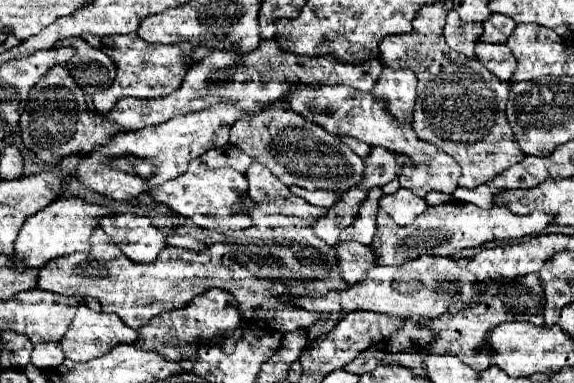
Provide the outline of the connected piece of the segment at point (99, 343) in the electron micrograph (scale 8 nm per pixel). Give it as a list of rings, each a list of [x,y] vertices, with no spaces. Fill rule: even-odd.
[[[80,304],[74,322],[70,324],[70,328],[60,344],[62,344],[66,358],[70,358],[74,362],[88,362],[88,360],[92,360],[92,356],[100,356],[100,354],[108,352],[108,348],[112,348],[112,344],[120,344],[120,342],[134,344],[136,340],[138,340],[138,332],[128,328],[116,314],[96,312],[90,306]]]

